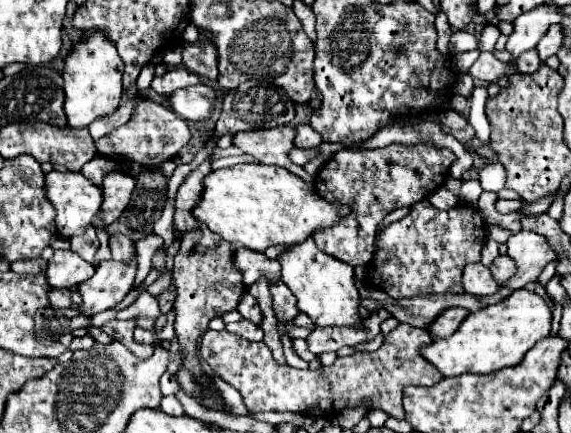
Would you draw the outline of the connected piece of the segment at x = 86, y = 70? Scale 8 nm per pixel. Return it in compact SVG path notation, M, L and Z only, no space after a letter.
M89 33L85 41L77 45L77 49L67 57L63 69L63 89L65 89L65 115L67 123L73 129L89 127L95 119L103 115L115 113L121 103L121 75L123 75L123 61L117 55L115 45L101 33Z

